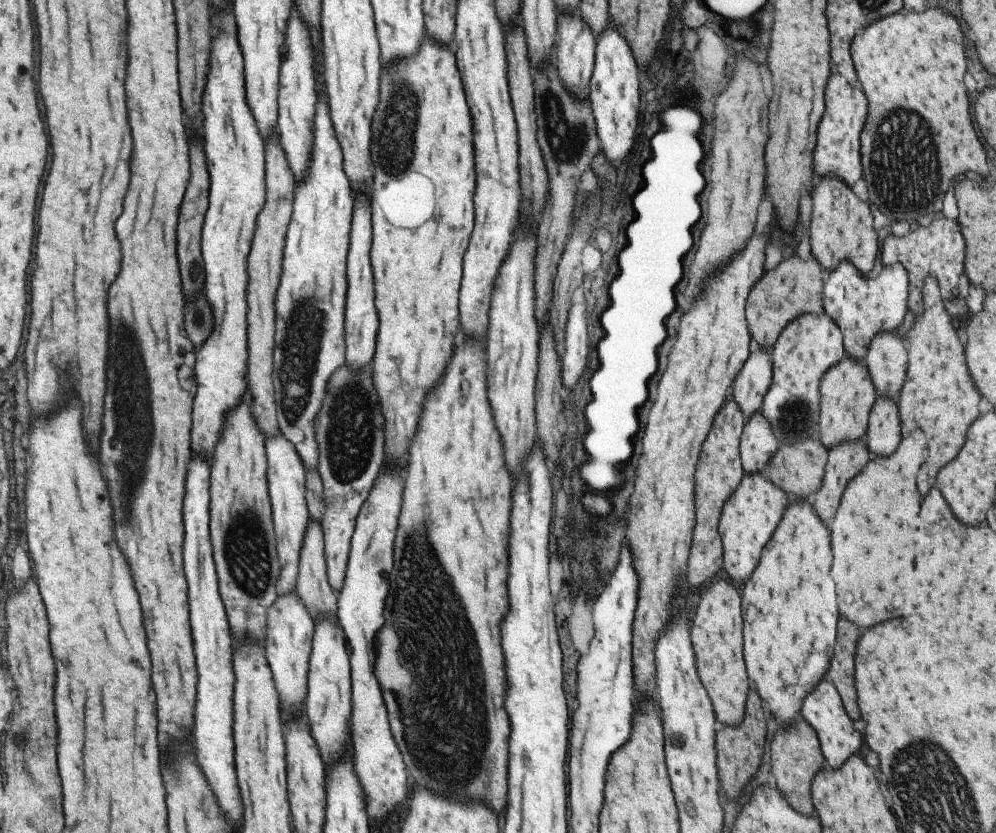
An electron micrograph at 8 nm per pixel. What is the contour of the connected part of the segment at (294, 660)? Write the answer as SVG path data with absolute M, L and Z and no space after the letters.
M296 592L277 596L266 611L266 635L264 636L265 658L273 674L275 692L279 696L279 710L283 720L293 720L293 714L301 714L301 702L307 694L307 669L310 657L314 624Z

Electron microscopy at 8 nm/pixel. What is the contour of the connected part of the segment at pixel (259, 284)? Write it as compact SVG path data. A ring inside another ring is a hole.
M273 136L269 142L265 142L265 204L257 216L255 232L251 240L251 250L247 256L247 348L249 348L249 360L247 360L247 390L251 396L251 412L253 420L259 432L265 438L273 437L279 432L275 422L275 404L273 404L273 386L271 386L271 350L273 350L273 296L279 282L281 272L281 250L283 250L283 238L287 230L292 213L292 200L294 191L294 178L288 167L286 158L283 158L283 150L277 142L277 136Z

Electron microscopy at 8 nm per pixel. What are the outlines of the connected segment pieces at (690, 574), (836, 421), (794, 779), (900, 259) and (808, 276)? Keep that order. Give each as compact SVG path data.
M725 402L717 412L711 430L703 442L703 450L699 454L699 462L695 469L694 510L695 526L693 526L693 542L689 549L687 564L687 582L695 590L707 578L711 578L717 570L721 570L721 544L717 534L717 522L725 501L733 494L744 475L740 463L738 442L745 418L733 402Z
M845 356L834 364L819 381L820 413L818 416L819 442L826 448L832 449L841 443L850 443L863 439L866 433L869 413L877 397L870 376L862 362L854 361Z
M804 721L793 722L789 727L783 726L782 732L776 733L770 744L770 771L775 778L776 789L783 800L803 816L811 816L810 782L814 774L821 771L824 762L820 744L815 731Z
M939 215L927 227L911 227L910 232L902 238L888 235L881 242L879 260L882 266L900 264L904 267L908 280L907 306L911 314L922 313L922 283L925 278L933 277L938 284L944 309L951 318L961 318L967 312L965 298L970 282L964 271L964 240L957 220L945 219Z
M810 255L808 260L801 260L798 256L787 257L771 271L767 272L749 292L747 306L745 306L745 318L749 336L753 342L757 342L760 349L769 353L770 348L783 330L783 327L793 319L801 315L821 315L822 286L825 281L825 273L820 264Z

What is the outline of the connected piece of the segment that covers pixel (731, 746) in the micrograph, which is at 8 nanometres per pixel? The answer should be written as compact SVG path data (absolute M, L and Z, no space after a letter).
M751 688L746 694L746 703L742 722L736 727L718 726L714 736L716 750L716 769L718 774L718 786L727 797L737 798L743 790L743 786L751 780L751 777L761 762L763 744L765 744L765 708L759 702L759 697Z

